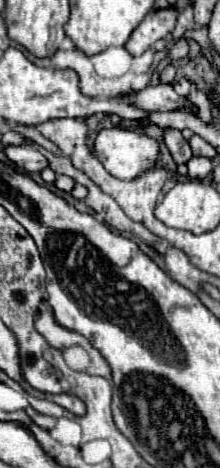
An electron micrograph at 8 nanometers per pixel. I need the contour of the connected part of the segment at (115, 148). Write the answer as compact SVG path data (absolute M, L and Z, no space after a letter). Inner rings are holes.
M111 127L111 129L101 129L97 139L95 139L95 155L103 163L103 167L117 179L137 179L145 171L155 169L155 165L161 161L161 151L159 151L159 141L153 139L147 133L137 133L121 127Z

